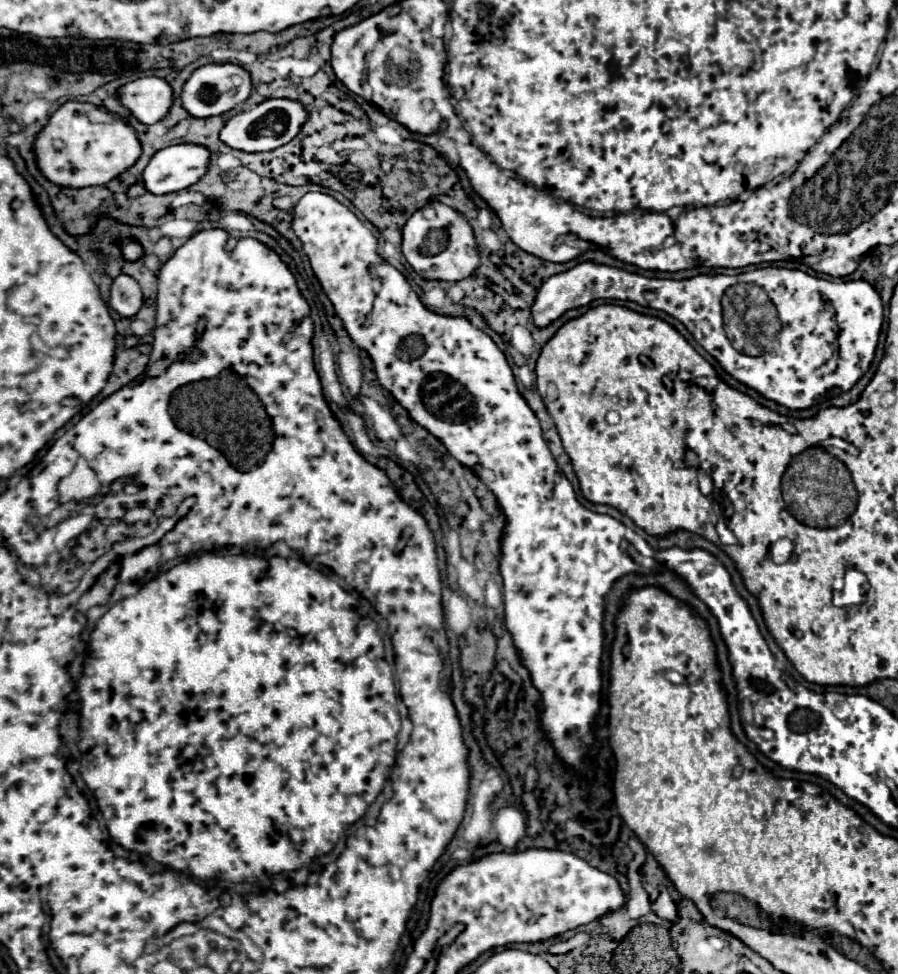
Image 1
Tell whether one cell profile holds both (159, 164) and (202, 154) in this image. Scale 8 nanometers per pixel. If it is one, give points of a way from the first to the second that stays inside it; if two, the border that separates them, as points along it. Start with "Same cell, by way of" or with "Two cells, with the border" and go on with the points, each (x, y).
Same cell, by way of (180, 155)

